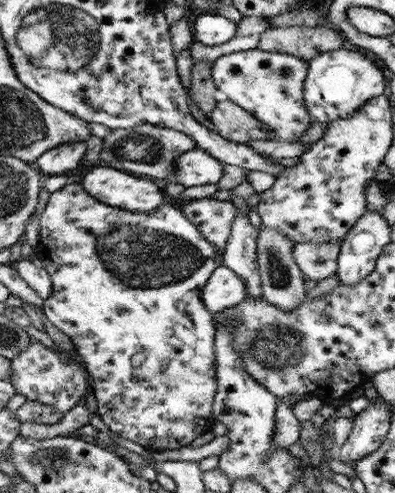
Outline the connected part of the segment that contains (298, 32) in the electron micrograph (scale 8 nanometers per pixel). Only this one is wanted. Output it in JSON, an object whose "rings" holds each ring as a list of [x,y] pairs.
{"rings":[[[290,26],[268,28],[261,38],[257,49],[279,51],[287,55],[297,55],[301,59],[312,60],[320,53],[338,50],[348,46],[341,31],[332,27]]]}

